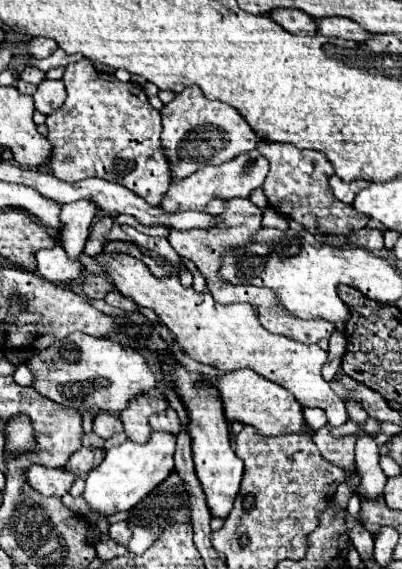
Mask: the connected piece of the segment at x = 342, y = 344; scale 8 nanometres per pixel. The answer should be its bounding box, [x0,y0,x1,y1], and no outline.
[322,328,348,380]

